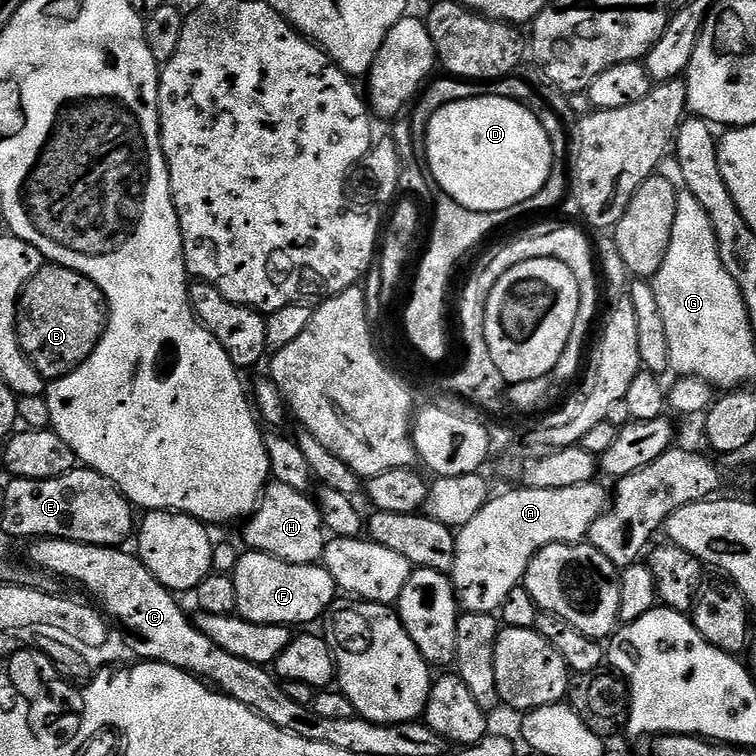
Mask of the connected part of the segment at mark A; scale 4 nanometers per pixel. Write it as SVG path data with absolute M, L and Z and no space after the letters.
M599 483L583 484L582 486L566 486L566 490L538 490L537 488L513 487L513 492L504 492L501 496L493 495L456 532L456 549L452 562L450 579L456 591L457 605L464 612L499 613L502 602L510 590L521 587L528 563L551 544L574 544L587 537L588 530L606 507L606 492L599 488Z

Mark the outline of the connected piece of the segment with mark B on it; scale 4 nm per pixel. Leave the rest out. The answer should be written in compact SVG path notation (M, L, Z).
M45 264L27 283L17 308L16 333L24 356L47 381L74 371L93 353L108 326L108 300L92 279L72 268Z

